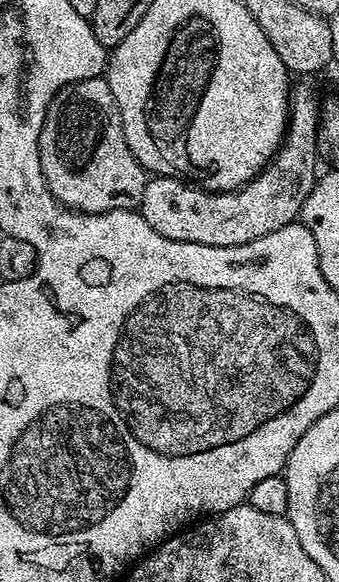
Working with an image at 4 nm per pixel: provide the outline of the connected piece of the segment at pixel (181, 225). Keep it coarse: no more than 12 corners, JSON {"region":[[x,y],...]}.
{"region":[[291,94],[283,144],[241,189],[153,176],[146,223],[234,247],[293,224],[316,186],[318,101]]}

